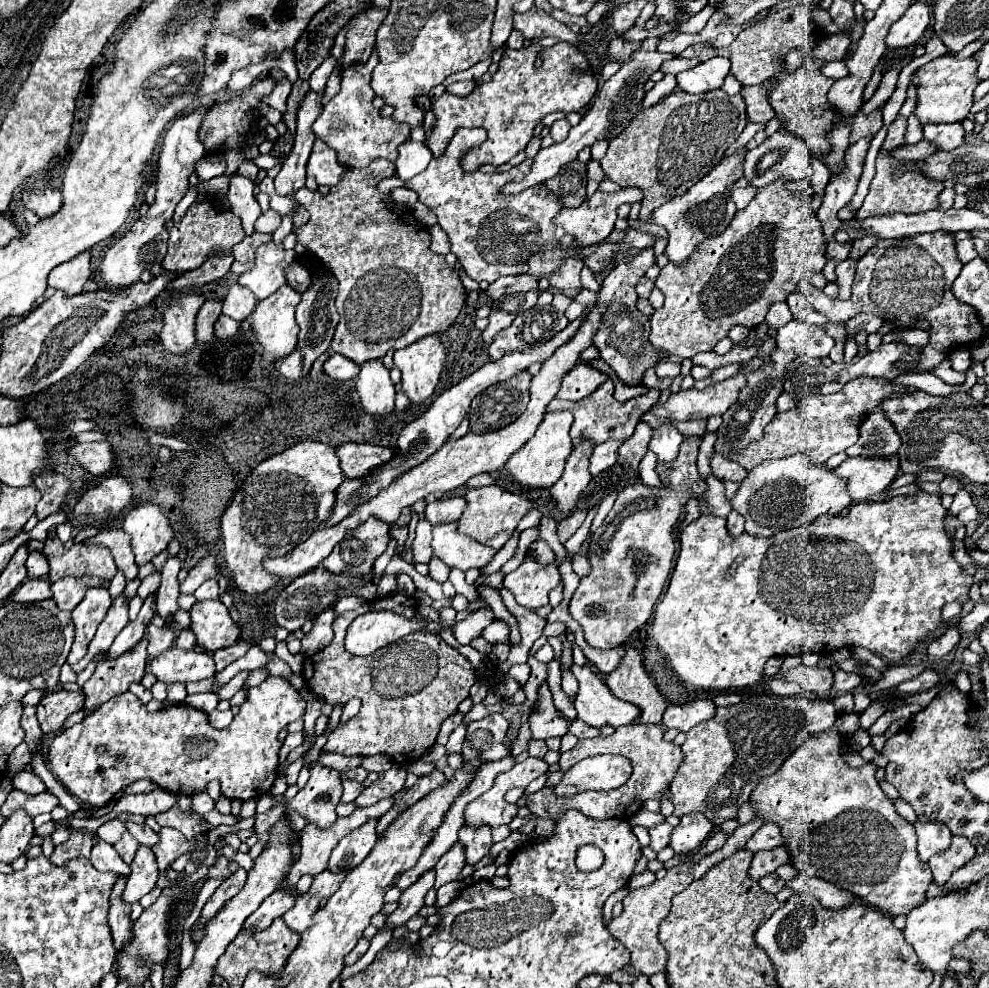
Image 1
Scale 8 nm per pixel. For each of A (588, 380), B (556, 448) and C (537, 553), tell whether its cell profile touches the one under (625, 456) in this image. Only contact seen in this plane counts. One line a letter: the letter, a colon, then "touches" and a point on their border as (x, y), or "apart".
A: apart
B: apart
C: apart

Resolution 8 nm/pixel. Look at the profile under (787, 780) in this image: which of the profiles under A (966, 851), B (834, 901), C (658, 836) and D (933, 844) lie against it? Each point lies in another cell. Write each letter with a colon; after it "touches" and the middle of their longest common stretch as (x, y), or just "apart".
A: touches (930, 870)
B: touches (830, 882)
C: apart
D: touches (916, 846)

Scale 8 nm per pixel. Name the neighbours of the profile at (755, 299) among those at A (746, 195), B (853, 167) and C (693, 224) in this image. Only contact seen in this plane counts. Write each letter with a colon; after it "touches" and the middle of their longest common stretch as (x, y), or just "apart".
A: touches (749, 202)
B: touches (820, 228)
C: touches (702, 241)

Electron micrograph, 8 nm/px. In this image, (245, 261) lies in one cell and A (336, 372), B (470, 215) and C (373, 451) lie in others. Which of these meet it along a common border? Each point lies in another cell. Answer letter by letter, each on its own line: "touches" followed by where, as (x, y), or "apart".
A: apart
B: apart
C: apart

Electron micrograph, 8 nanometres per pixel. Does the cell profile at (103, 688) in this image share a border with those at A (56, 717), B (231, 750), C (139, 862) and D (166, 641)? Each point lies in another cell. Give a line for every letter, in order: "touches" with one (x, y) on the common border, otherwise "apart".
A: touches (85, 699)
B: touches (106, 701)
C: apart
D: touches (146, 647)

